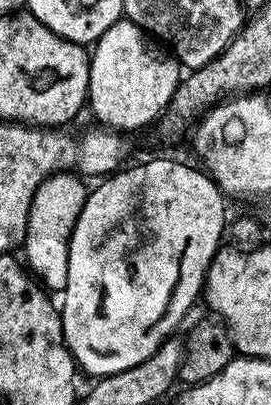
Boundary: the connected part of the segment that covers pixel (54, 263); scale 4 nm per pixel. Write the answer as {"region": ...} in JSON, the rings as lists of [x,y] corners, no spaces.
{"region":[[[60,171],[43,181],[31,200],[22,252],[26,254],[31,273],[51,293],[63,293],[69,279],[69,237],[84,207],[88,191],[82,181],[75,173]]]}

